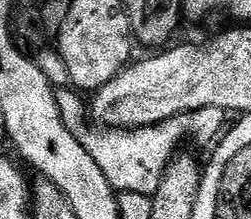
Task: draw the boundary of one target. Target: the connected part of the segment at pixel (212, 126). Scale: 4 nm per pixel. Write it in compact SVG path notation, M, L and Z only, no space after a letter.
M73 88L57 90L56 103L60 111L60 119L64 119L64 127L74 133L84 147L84 151L88 151L88 155L96 159L96 167L104 171L104 179L108 179L108 183L117 194L134 191L136 195L153 197L160 187L160 179L164 179L164 171L183 148L182 141L191 137L198 145L213 146L227 128L228 114L225 109L204 107L195 113L181 113L172 119L162 121L159 125L149 125L143 129L125 130L105 127L89 129L86 126L88 105L82 100L84 100L83 94Z

